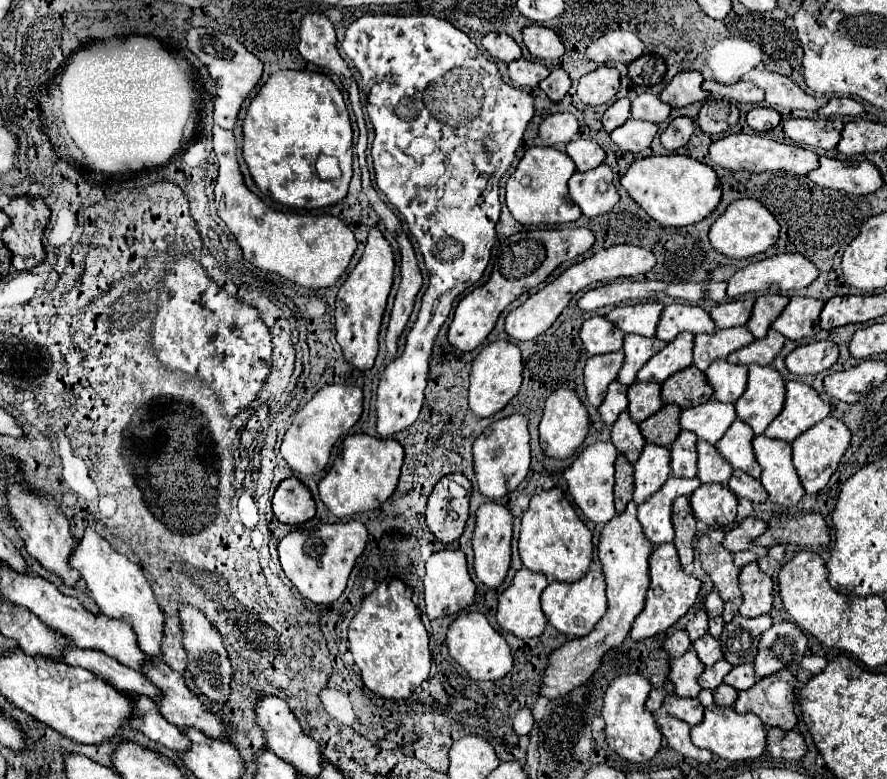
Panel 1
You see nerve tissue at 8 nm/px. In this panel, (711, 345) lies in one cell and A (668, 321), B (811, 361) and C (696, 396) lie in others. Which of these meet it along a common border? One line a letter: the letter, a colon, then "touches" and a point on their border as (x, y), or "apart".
A: touches (705, 332)
B: apart
C: touches (699, 369)

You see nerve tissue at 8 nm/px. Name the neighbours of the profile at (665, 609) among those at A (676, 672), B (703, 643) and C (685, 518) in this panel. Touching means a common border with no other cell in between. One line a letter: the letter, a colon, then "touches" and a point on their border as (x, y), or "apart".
A: apart
B: apart
C: touches (677, 554)

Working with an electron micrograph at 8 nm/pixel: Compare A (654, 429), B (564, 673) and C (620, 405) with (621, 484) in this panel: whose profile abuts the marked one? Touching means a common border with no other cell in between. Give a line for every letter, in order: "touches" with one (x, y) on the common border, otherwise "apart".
A: apart
B: touches (625, 507)
C: apart

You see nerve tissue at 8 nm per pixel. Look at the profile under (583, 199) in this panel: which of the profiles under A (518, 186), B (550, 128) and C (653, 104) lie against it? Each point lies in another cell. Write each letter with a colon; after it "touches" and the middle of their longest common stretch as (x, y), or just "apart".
A: touches (569, 194)
B: apart
C: apart

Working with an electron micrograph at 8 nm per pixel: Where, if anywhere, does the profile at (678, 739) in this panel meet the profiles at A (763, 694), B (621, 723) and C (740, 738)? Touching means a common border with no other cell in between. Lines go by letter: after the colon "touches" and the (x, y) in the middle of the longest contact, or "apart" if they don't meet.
A: apart
B: touches (658, 726)
C: touches (697, 746)

